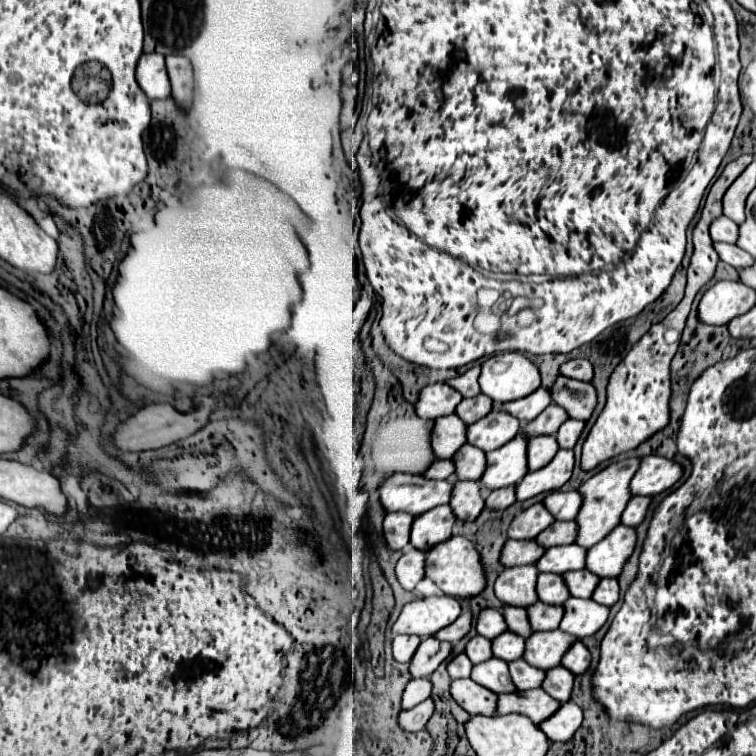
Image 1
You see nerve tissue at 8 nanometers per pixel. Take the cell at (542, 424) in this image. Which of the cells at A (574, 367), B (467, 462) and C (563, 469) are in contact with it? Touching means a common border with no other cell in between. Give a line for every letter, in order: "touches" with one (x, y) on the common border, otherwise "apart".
A: apart
B: apart
C: apart

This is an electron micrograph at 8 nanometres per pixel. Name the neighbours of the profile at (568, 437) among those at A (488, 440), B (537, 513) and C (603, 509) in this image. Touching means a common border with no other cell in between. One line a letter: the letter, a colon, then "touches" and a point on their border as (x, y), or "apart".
A: apart
B: apart
C: apart

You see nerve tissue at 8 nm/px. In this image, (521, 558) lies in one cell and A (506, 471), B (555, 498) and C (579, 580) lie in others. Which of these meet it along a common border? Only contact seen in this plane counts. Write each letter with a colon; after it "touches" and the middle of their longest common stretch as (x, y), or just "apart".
A: apart
B: apart
C: apart

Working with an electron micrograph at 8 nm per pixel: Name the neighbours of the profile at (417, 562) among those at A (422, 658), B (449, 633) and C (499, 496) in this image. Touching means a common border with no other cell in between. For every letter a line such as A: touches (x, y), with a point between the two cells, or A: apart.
A: apart
B: apart
C: apart

